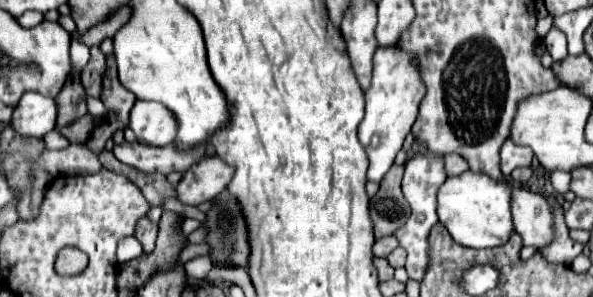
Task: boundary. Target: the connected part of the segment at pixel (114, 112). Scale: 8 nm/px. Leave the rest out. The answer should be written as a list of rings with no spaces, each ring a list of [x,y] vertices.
[[[108,55],[106,57],[106,73],[104,73],[104,81],[102,81],[102,103],[108,111],[108,115],[104,117],[104,121],[100,121],[88,141],[84,143],[90,151],[94,151],[96,155],[104,149],[106,141],[112,139],[112,135],[118,131],[118,129],[126,129],[128,127],[128,113],[136,101],[134,93],[130,93],[128,89],[124,89],[118,81],[118,73],[116,73],[116,61],[114,61],[114,55]]]

